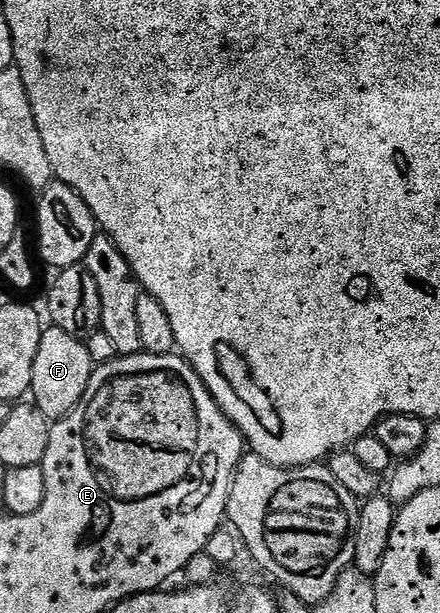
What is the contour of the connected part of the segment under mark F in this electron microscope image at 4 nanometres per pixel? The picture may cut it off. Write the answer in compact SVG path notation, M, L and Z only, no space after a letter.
M47 327L40 338L40 350L36 350L36 362L32 366L30 392L33 403L44 410L52 422L61 420L82 402L82 395L95 367L83 341L64 333L62 329Z

